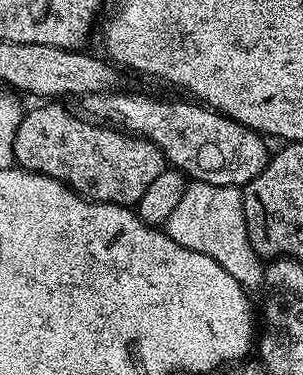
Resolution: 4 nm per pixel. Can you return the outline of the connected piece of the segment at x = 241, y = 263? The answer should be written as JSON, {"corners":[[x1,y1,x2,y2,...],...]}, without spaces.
{"corners":[[196,181,187,184,180,203,176,203,172,215,168,215,164,226,164,232,171,237,180,247,188,247,188,251,200,251,200,255,208,255,208,259,216,259,236,283,240,283,247,291,261,290,264,285,264,261,256,255,252,243,248,239,248,227,244,223,244,203,242,202,242,190,237,185,213,185]]}

